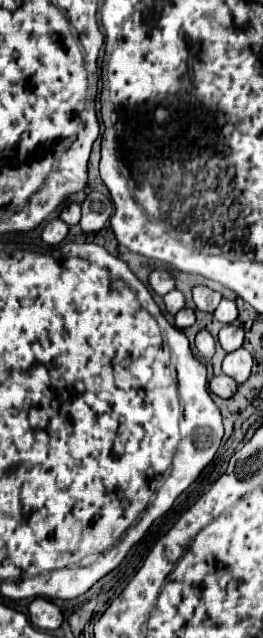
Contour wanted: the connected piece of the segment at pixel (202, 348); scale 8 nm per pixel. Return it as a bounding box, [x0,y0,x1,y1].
[195,329,215,361]

